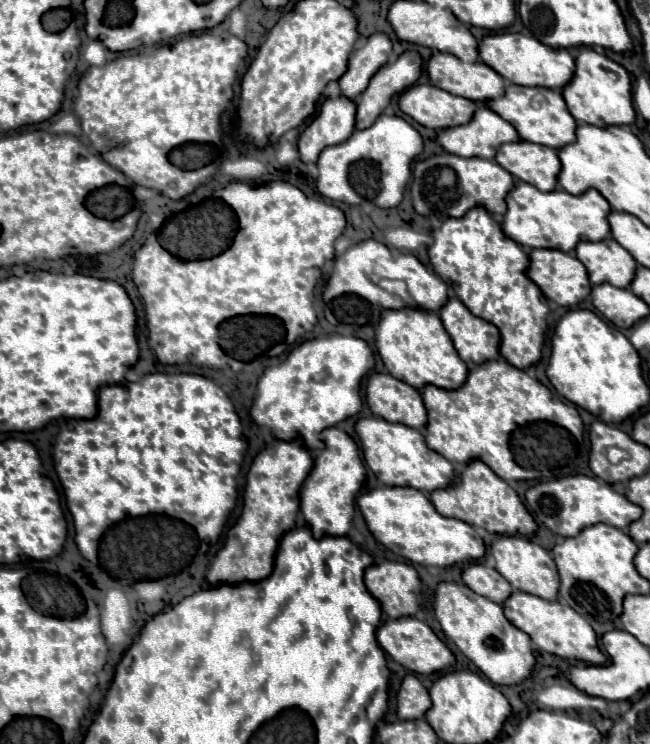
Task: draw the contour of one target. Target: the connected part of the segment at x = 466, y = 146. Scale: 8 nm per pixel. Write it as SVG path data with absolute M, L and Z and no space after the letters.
M482 104L482 108L474 112L468 124L440 130L436 140L450 154L462 158L478 156L492 160L500 144L516 142L520 138L510 122L502 120L496 112Z

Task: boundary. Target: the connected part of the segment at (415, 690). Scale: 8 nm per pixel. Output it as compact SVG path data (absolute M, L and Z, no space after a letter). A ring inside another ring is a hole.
M408 674L402 684L400 690L396 694L396 714L402 720L416 720L416 718L424 718L426 710L432 706L428 690L418 682L418 678L414 678L412 674Z

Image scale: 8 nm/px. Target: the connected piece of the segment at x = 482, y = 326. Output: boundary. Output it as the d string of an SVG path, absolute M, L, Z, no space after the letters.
M448 298L438 316L450 334L456 352L466 364L482 364L500 356L498 328L474 316L458 298Z

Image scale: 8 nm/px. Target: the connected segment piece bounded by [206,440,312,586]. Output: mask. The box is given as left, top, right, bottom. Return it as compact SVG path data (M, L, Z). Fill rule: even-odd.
M274 440L270 448L262 450L248 470L248 484L244 492L244 508L238 522L228 530L228 540L214 556L206 574L208 586L260 582L274 566L274 554L280 538L294 528L298 516L298 492L312 468L312 456L300 440Z

